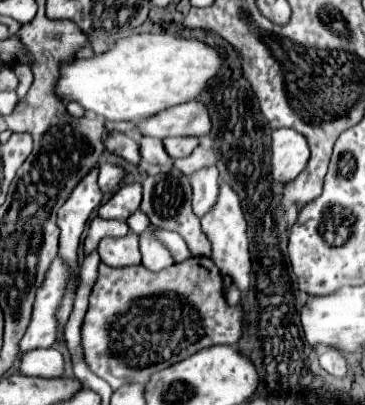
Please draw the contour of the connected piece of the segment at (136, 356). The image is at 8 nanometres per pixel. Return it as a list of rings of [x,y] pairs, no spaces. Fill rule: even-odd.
[[[191,257],[183,263],[175,263],[163,271],[149,271],[143,265],[133,267],[109,267],[99,263],[99,277],[89,297],[89,309],[83,319],[81,339],[85,361],[91,371],[105,379],[111,389],[119,389],[127,383],[147,383],[153,369],[165,369],[193,353],[213,345],[235,345],[243,331],[241,305],[229,307],[223,295],[223,281],[217,265],[207,257]],[[125,337],[129,337],[129,357],[125,355]]]

